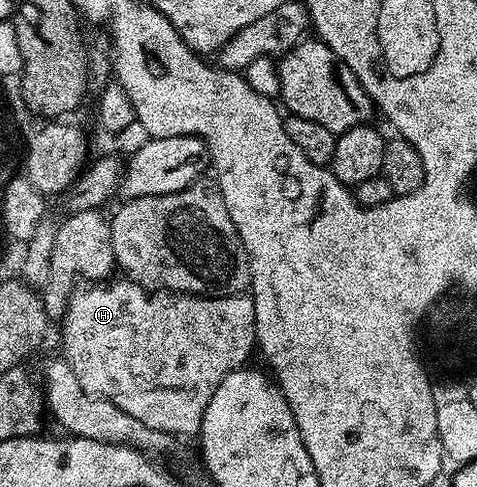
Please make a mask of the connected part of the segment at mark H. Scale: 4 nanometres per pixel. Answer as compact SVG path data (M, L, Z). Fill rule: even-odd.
M120 279L78 287L69 297L59 324L61 348L65 351L62 352L63 358L71 370L75 370L79 386L83 386L89 396L110 400L123 410L123 414L139 418L139 422L143 422L143 426L151 426L151 430L170 432L175 438L196 437L201 431L203 414L212 394L223 378L250 363L249 355L257 348L252 295L187 296L164 290L150 295L134 280Z

